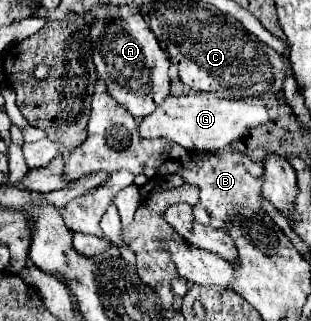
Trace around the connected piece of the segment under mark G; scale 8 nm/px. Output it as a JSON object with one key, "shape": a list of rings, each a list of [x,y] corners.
{"shape":[[[170,96],[148,118],[142,120],[138,130],[144,138],[168,138],[188,150],[220,150],[242,138],[246,130],[270,124],[272,118],[268,112],[268,106],[248,100],[226,100],[216,96]]]}

